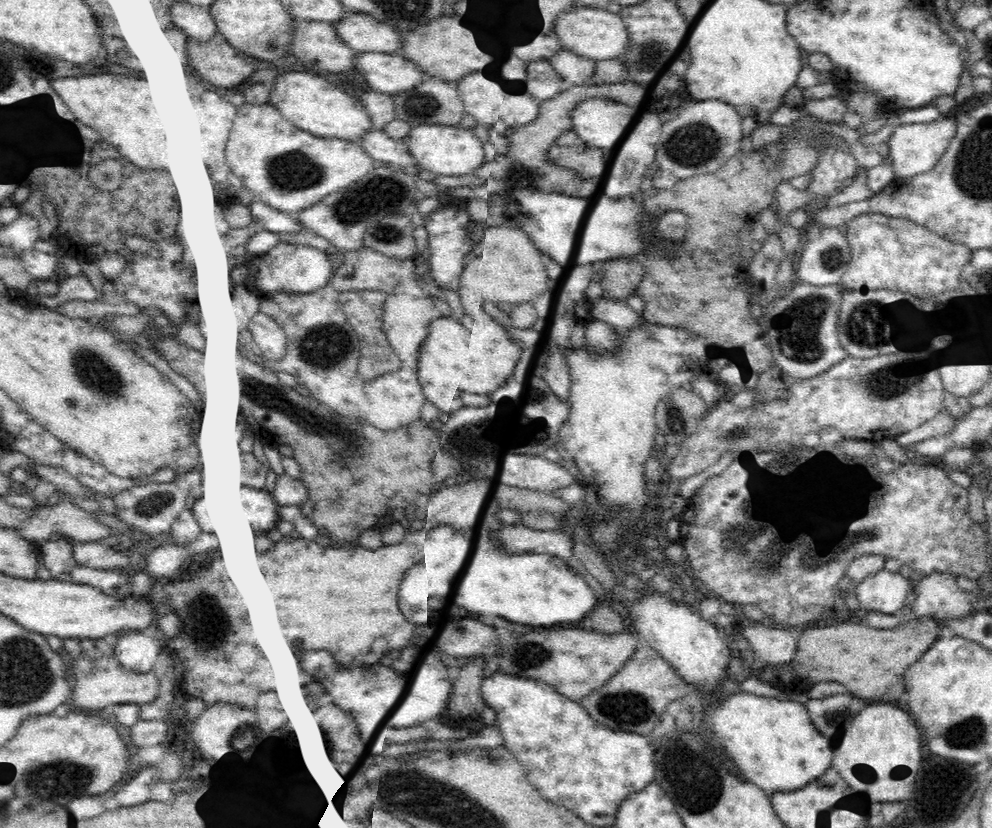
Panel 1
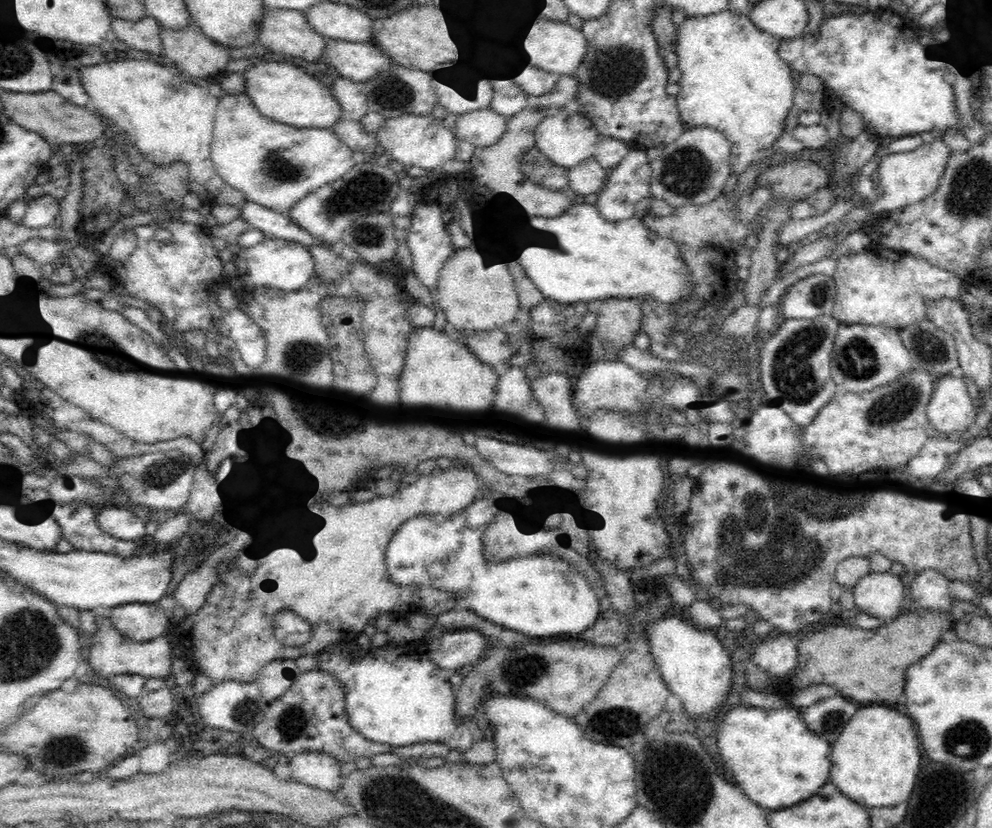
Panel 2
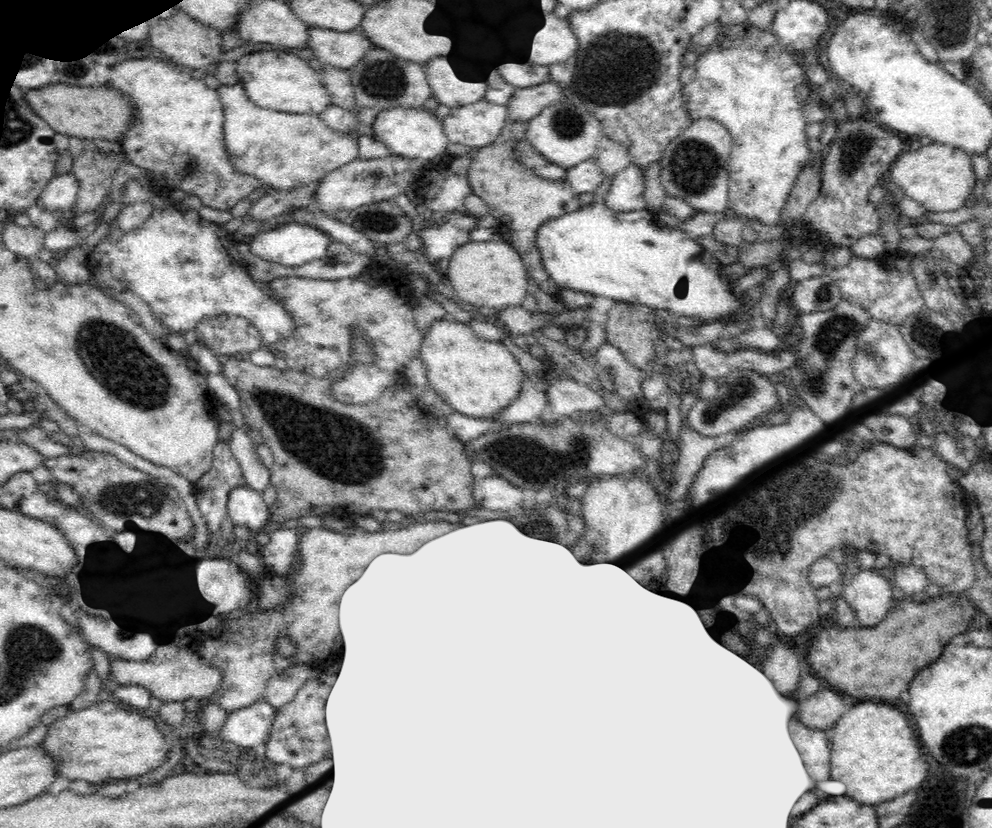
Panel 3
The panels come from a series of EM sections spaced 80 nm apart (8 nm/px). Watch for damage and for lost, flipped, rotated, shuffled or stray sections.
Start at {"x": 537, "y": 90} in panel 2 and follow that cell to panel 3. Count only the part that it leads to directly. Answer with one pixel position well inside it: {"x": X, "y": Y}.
{"x": 521, "y": 74}

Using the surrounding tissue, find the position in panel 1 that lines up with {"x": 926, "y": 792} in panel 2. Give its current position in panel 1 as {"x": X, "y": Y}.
{"x": 930, "y": 785}

